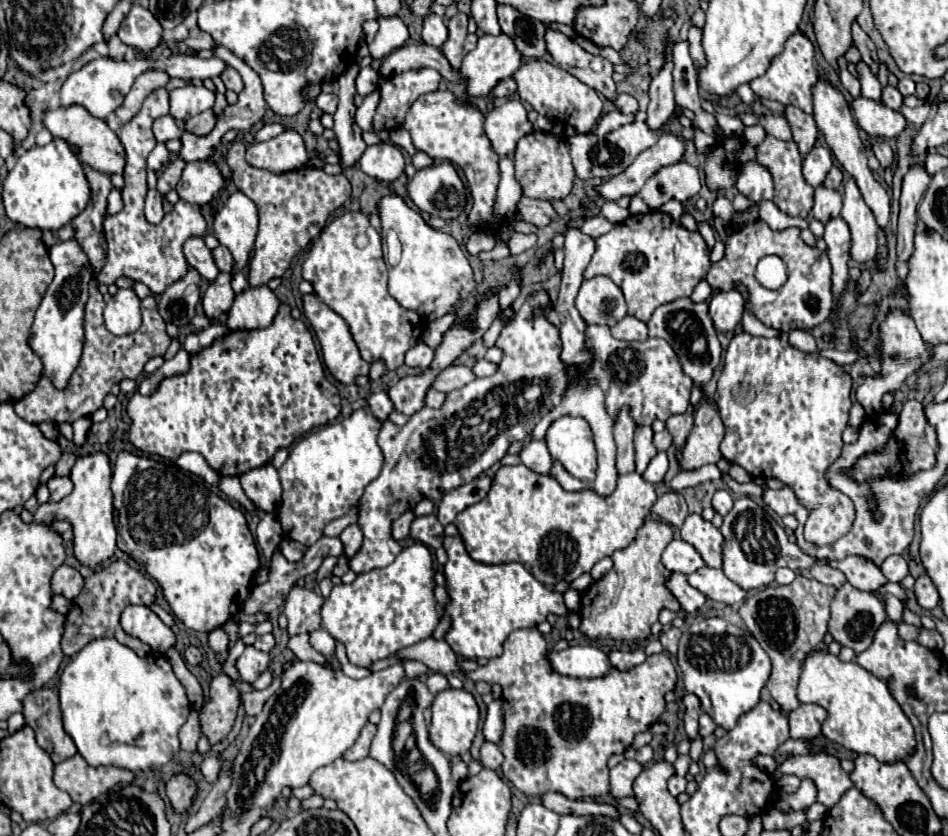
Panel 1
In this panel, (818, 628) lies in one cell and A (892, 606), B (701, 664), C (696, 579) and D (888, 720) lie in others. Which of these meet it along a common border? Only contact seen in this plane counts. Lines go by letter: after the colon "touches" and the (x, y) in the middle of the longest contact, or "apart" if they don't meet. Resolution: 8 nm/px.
A: apart
B: touches (767, 656)
C: touches (743, 599)
D: touches (800, 674)

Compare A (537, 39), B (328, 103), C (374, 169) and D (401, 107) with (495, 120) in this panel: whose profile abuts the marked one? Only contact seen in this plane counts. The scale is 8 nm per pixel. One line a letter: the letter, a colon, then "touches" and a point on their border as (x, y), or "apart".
A: apart
B: apart
C: apart
D: apart

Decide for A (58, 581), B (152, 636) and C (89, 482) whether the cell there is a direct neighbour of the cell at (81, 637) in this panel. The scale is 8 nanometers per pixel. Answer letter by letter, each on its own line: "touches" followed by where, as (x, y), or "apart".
A: touches (81, 589)
B: touches (123, 611)
C: touches (102, 566)

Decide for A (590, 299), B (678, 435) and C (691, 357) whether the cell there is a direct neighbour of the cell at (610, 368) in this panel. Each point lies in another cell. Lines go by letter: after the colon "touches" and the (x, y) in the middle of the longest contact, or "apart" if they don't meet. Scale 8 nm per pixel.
A: touches (599, 324)
B: touches (675, 415)
C: touches (677, 357)

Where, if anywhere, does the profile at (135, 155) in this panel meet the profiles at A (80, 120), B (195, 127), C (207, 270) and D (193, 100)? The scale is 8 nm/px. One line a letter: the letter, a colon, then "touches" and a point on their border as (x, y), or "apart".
A: touches (124, 152)
B: apart
C: touches (183, 245)
D: touches (168, 103)

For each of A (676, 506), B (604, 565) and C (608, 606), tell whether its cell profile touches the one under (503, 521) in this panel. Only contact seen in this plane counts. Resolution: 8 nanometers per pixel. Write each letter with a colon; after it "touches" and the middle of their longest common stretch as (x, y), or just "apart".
A: touches (651, 507)
B: touches (598, 561)
C: touches (633, 539)

